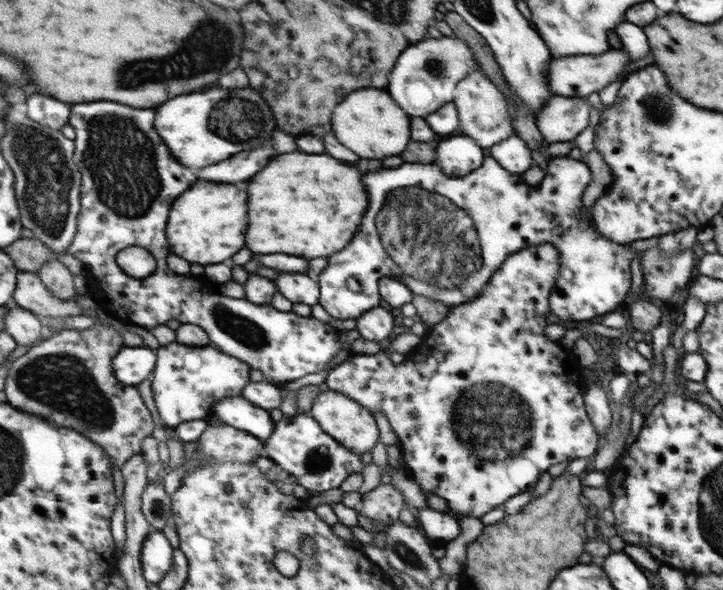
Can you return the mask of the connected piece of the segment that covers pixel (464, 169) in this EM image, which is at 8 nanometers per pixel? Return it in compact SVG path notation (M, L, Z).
M460 133L452 134L437 144L435 154L442 173L450 177L465 177L484 162L483 150L473 139Z

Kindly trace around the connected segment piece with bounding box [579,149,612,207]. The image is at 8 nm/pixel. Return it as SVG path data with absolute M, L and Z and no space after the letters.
M594 149L582 153L579 160L590 170L590 181L583 191L581 200L586 207L591 207L612 182L612 174L601 155Z

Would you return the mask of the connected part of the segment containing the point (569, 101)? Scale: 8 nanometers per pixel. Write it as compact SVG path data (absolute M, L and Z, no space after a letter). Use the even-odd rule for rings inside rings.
M553 94L534 116L534 123L547 144L573 140L588 124L589 107L581 97Z

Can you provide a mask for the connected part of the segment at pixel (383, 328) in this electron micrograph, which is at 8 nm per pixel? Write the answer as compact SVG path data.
M379 306L361 313L356 319L356 329L361 338L379 342L393 330L393 318L388 307Z

